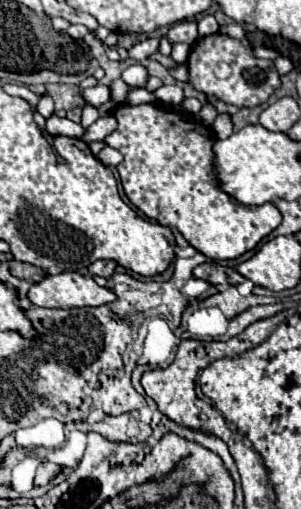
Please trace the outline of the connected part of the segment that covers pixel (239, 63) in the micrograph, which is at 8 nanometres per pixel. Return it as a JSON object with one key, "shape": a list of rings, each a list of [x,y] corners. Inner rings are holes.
{"shape":[[[211,34],[211,36],[203,36],[199,38],[189,52],[187,58],[187,68],[189,68],[189,80],[197,90],[207,92],[209,102],[195,116],[199,122],[205,122],[207,126],[215,120],[217,110],[213,102],[217,99],[227,102],[227,104],[235,104],[235,106],[257,106],[267,102],[267,98],[281,86],[279,74],[275,70],[275,64],[271,60],[261,60],[257,56],[253,56],[251,46],[243,44],[237,38],[225,36],[225,34]],[[225,62],[231,66],[231,76],[229,78],[217,78],[215,68]]]}

